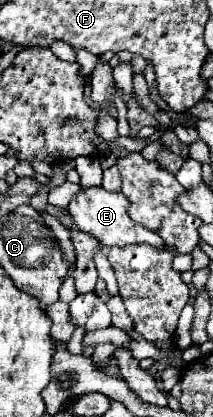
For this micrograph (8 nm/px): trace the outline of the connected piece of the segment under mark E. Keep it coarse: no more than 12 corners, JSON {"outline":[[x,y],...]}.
{"outline":[[102,187],[68,205],[80,231],[102,245],[152,245],[162,237],[128,215],[130,201]]}

